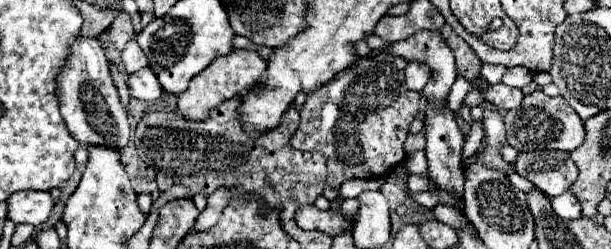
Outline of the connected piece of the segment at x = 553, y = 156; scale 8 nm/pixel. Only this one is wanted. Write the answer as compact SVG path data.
M530 151L520 153L516 159L516 171L534 183L548 197L568 191L578 177L576 163L566 151Z

